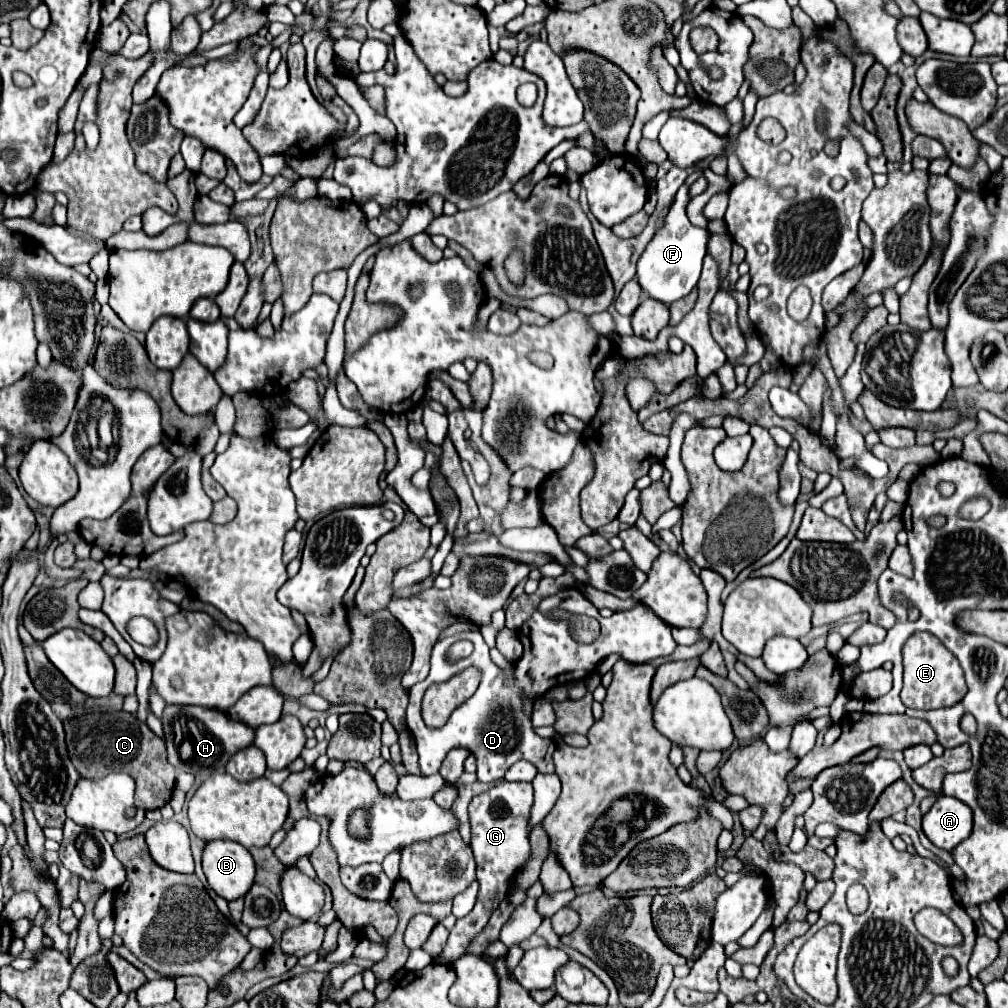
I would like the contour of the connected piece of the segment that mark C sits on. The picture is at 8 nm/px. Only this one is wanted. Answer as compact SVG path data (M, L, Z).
M86 711L62 723L70 761L76 765L80 777L102 779L116 771L130 775L136 781L136 805L144 811L160 809L170 801L176 767L168 763L166 745L162 745L162 739L156 737L146 723L126 711Z

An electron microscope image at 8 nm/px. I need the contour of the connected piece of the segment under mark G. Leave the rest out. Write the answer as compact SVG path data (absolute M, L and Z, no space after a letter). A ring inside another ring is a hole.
M500 781L488 791L476 795L470 801L470 823L472 823L472 851L476 857L476 877L480 883L480 893L474 909L456 921L454 929L450 931L448 943L444 947L442 957L444 959L458 959L466 953L466 947L474 935L478 935L484 925L488 923L492 911L500 905L500 901L506 897L508 885L514 879L514 875L522 869L526 859L530 857L530 841L526 833L526 823L530 817L534 795L532 795L532 783L508 783Z

